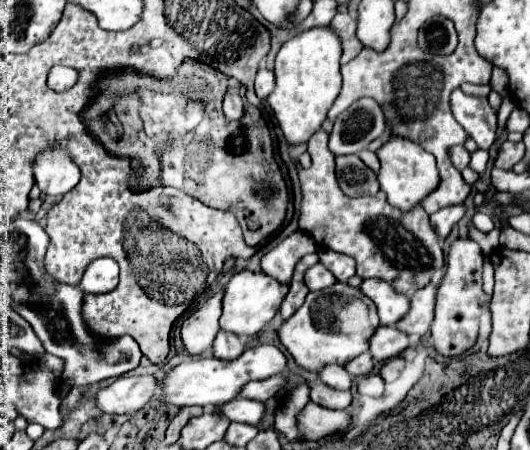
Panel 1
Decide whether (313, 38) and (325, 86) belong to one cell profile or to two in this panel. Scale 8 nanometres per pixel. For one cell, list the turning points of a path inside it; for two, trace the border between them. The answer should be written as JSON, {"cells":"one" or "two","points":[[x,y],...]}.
{"cells":"one","points":[[322,64]]}

